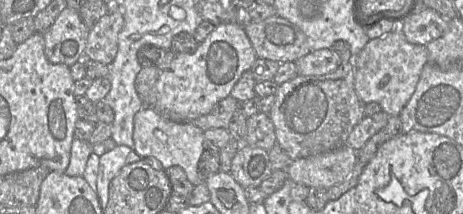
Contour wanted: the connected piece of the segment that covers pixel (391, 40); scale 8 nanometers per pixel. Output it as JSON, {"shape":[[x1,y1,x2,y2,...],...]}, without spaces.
{"shape":[[398,27,384,36,369,39,357,55,352,54,356,94,365,104,376,102,389,116,399,116,412,97,427,62,426,47,410,43]]}

